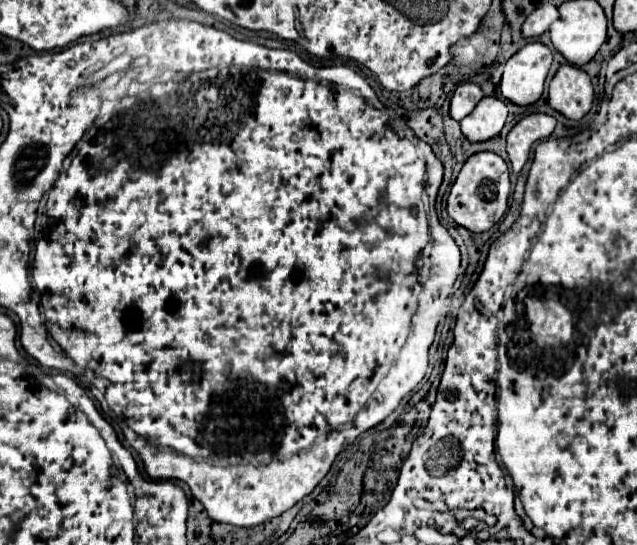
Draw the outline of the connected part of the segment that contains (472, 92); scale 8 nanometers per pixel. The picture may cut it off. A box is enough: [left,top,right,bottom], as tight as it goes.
[450,83,484,121]

